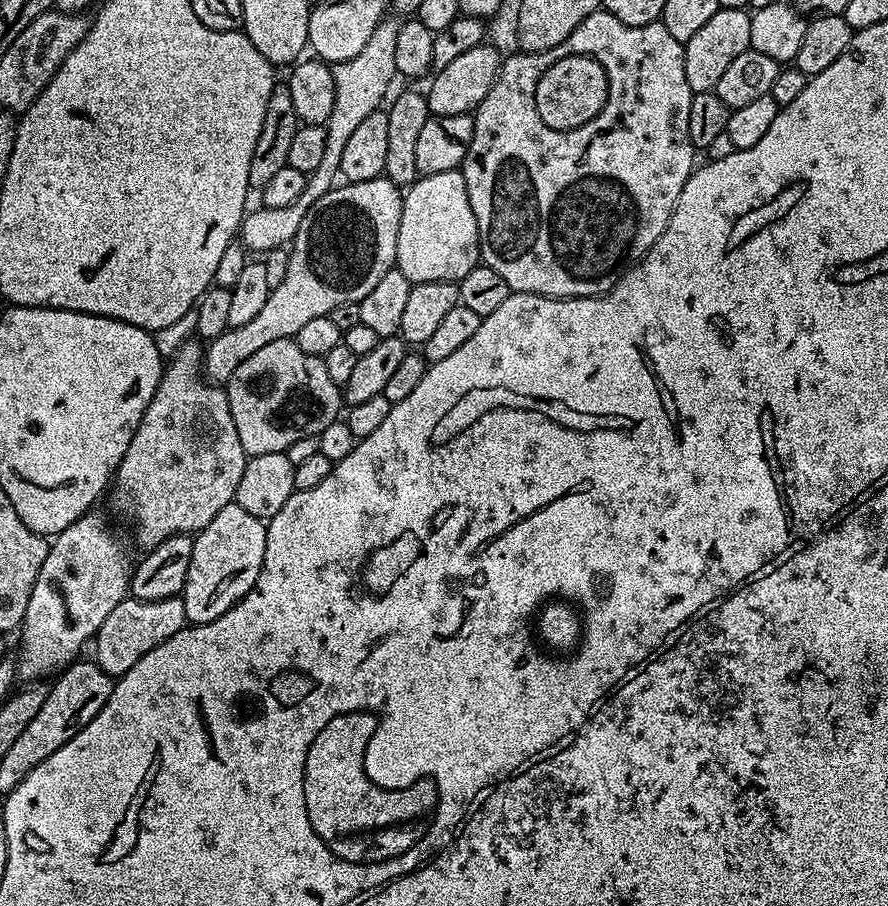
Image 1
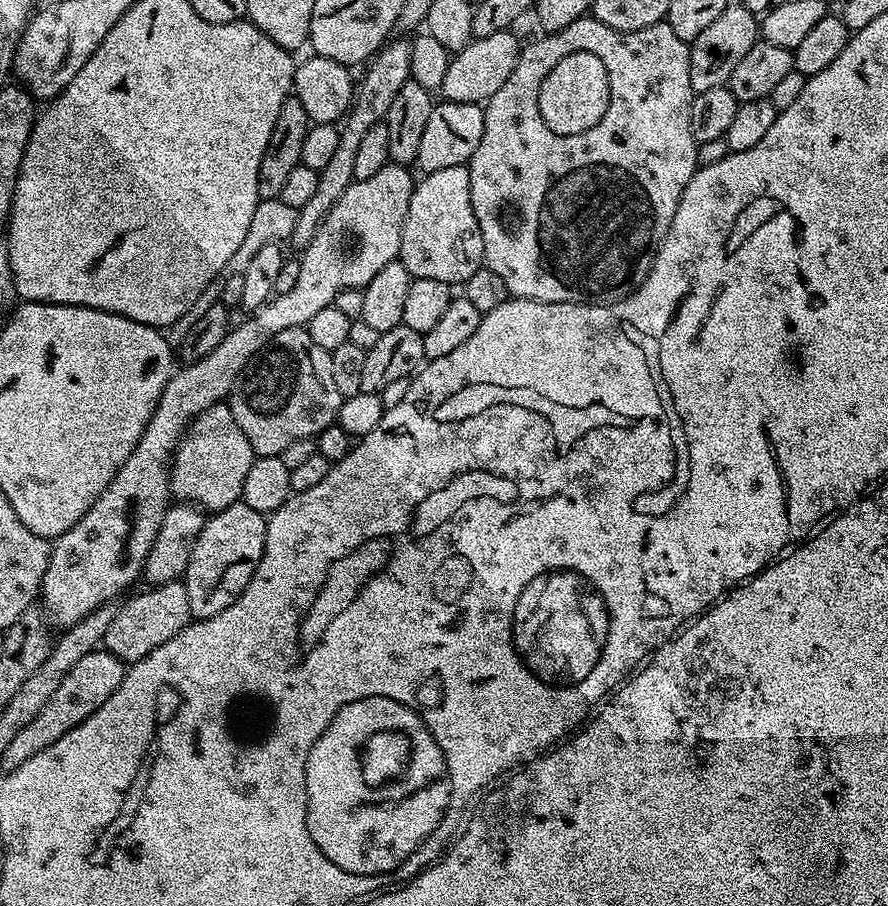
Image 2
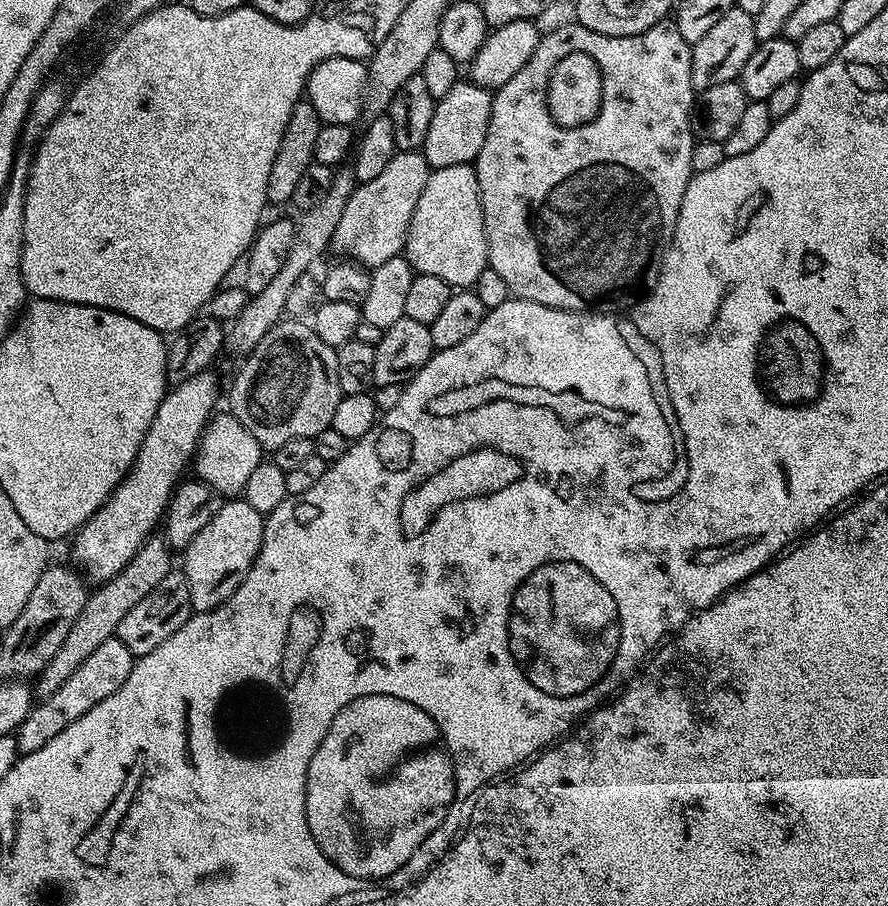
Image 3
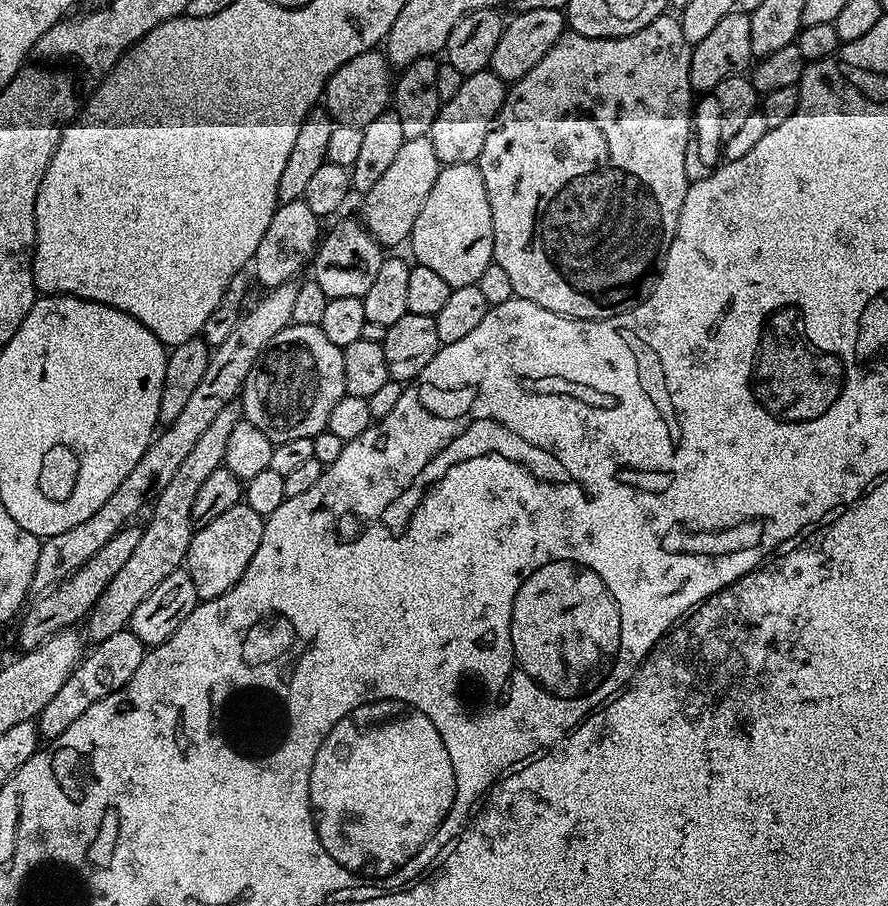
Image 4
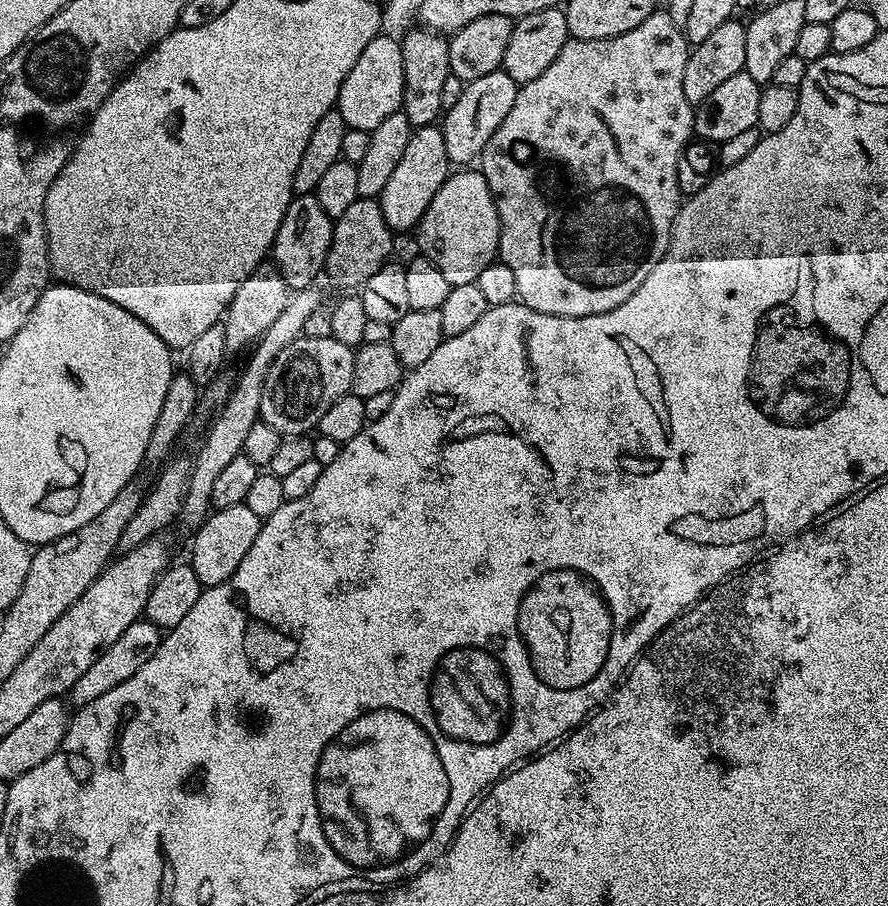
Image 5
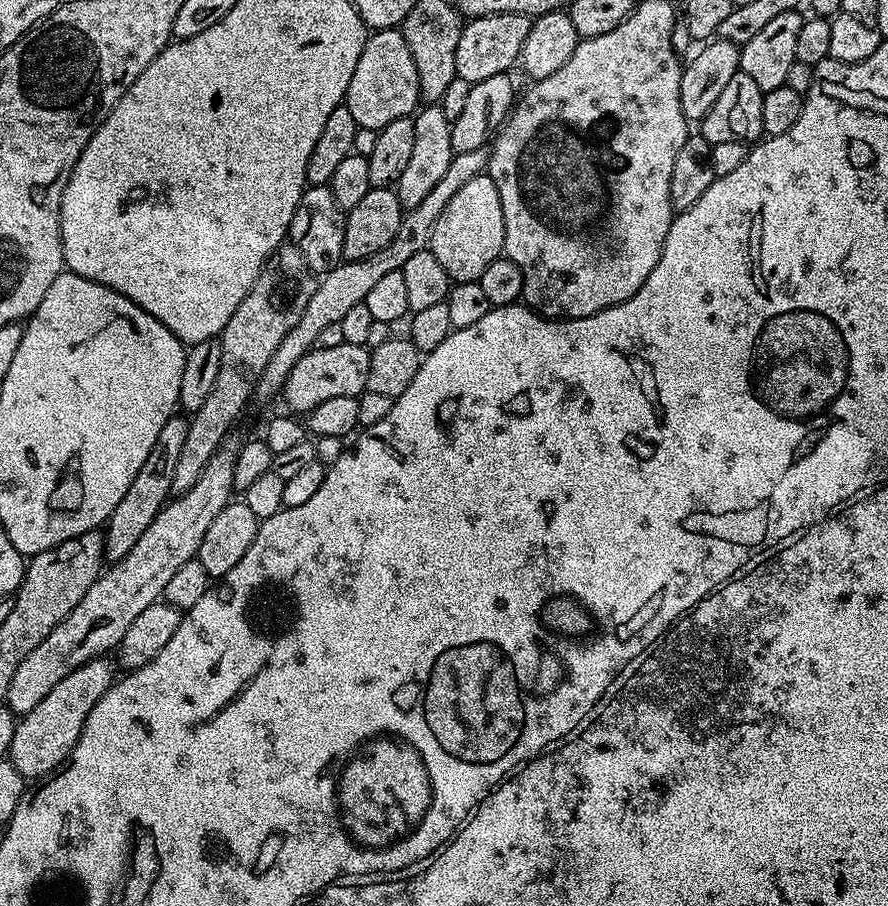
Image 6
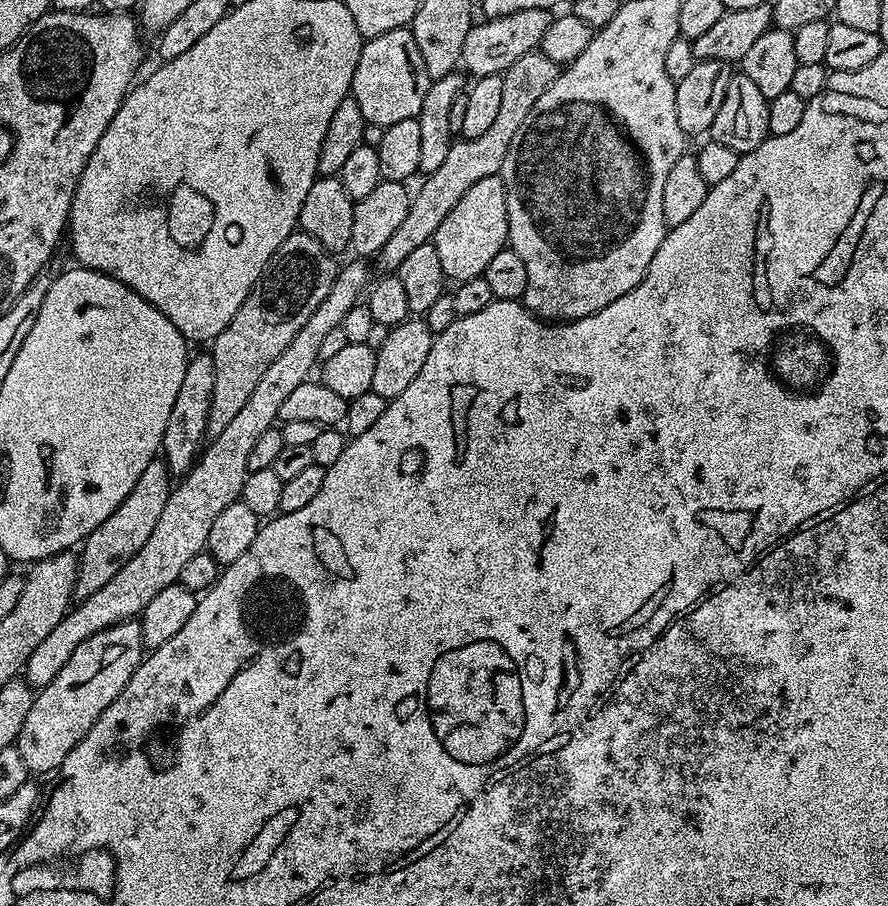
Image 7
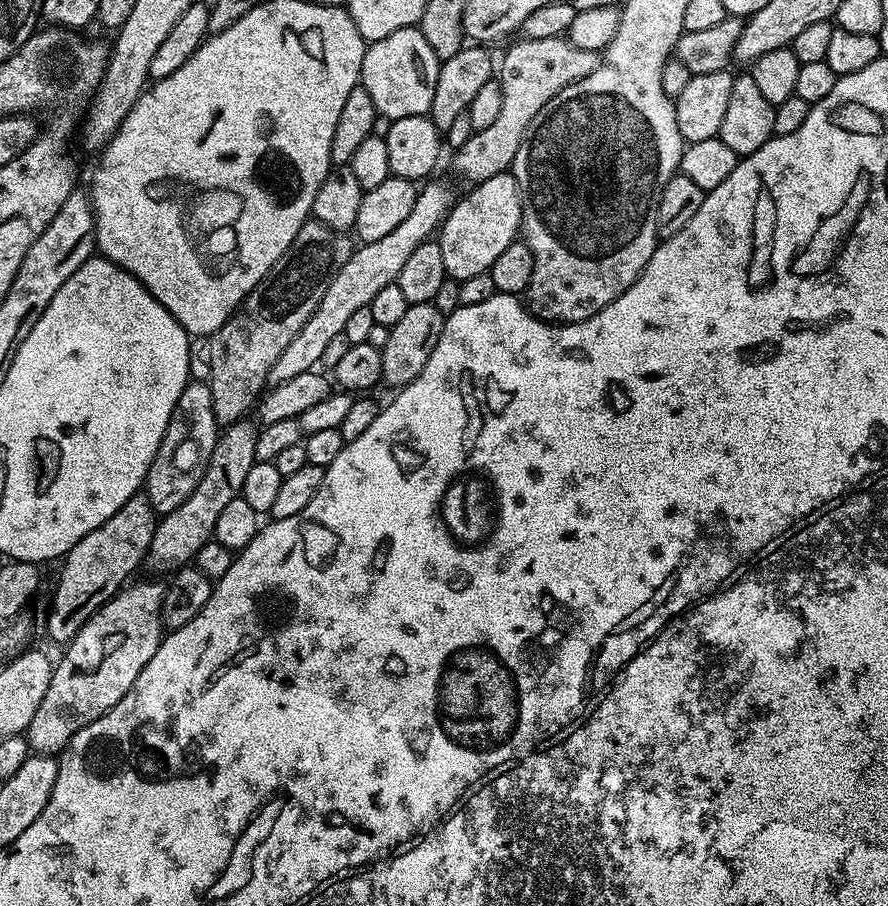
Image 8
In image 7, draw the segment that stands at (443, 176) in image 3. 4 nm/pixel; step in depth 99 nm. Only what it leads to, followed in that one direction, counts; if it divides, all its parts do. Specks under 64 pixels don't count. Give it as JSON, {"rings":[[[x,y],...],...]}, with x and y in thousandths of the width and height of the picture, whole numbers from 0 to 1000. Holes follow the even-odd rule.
{"rings":[[[563,194],[543,196],[516,219],[516,227],[498,241],[489,268],[498,298],[506,310],[517,311],[545,304],[547,294],[570,272],[572,263],[572,237],[570,236],[570,210]]]}

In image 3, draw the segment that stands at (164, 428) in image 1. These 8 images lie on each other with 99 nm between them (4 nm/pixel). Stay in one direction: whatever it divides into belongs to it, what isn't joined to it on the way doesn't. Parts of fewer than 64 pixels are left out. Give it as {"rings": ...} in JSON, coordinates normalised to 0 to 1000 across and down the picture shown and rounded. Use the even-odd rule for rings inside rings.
{"rings":[[[260,454],[250,455],[240,458],[229,481],[225,482],[218,504],[220,524],[236,534],[249,549],[266,550],[274,544],[282,523],[291,519],[300,499],[294,494],[291,483],[286,483],[286,479],[282,479],[282,475],[277,475],[277,470],[273,470],[273,466],[268,466],[268,461],[262,459]]]}

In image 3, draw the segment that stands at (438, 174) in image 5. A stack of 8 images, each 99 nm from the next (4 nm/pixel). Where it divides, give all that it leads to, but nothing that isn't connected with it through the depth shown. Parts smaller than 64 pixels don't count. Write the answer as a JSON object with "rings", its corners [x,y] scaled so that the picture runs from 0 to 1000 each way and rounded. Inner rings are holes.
{"rings":[[[447,167],[426,196],[417,196],[411,203],[402,202],[390,233],[376,254],[373,277],[418,298],[430,294],[430,289],[452,281],[459,262],[462,241],[466,241],[466,227],[480,210],[484,187],[476,167]]]}

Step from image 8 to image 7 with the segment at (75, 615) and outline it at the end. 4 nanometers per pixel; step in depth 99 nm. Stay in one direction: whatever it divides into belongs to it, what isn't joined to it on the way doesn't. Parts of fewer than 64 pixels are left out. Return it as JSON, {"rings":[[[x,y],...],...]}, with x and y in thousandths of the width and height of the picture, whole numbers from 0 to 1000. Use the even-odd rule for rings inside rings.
{"rings":[[[184,507],[171,508],[169,514],[160,519],[155,532],[151,532],[151,541],[142,545],[133,563],[128,563],[128,567],[124,567],[124,572],[119,572],[119,576],[109,581],[92,598],[88,609],[90,628],[86,635],[87,663],[101,660],[106,651],[115,651],[115,647],[119,647],[119,642],[124,642],[124,638],[128,638],[128,634],[133,634],[133,629],[137,629],[137,625],[142,625],[142,620],[146,620],[146,616],[151,616],[151,611],[164,603],[164,594],[169,594],[182,563],[187,563],[189,546],[195,538],[195,526]]]}

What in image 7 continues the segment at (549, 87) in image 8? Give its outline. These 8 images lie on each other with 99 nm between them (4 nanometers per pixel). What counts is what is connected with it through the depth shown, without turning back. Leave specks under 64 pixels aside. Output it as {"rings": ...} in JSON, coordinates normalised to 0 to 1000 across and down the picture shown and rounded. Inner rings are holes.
{"rings":[[[610,56],[598,57],[579,73],[574,73],[565,81],[568,91],[565,95],[565,118],[561,121],[561,127],[556,129],[554,138],[544,148],[538,148],[538,152],[515,153],[507,161],[507,170],[502,170],[498,183],[493,188],[481,191],[476,195],[477,204],[473,209],[467,209],[462,232],[457,232],[457,242],[453,244],[453,249],[444,254],[444,259],[439,262],[439,267],[430,272],[430,276],[421,284],[425,301],[446,302],[449,301],[454,287],[464,279],[471,272],[480,272],[490,262],[493,249],[498,249],[498,241],[516,227],[516,219],[534,205],[543,196],[563,194],[568,180],[570,179],[570,166],[574,166],[574,157],[579,157],[579,148],[588,143],[588,135],[592,135],[592,126],[601,121],[601,113],[615,104],[615,99],[633,78],[632,72],[624,70]]]}

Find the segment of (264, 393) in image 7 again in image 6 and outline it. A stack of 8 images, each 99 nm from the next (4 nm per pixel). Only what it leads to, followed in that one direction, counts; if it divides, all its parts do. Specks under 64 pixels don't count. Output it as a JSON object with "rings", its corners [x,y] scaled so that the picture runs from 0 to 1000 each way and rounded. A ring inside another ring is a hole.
{"rings":[[[250,492],[239,502],[236,510],[232,510],[223,532],[218,532],[214,541],[190,551],[173,572],[173,576],[164,581],[160,594],[151,598],[146,611],[142,611],[142,616],[130,619],[125,625],[118,626],[106,642],[106,647],[97,651],[92,664],[88,664],[88,669],[83,669],[83,673],[79,673],[79,678],[74,678],[74,682],[70,682],[70,687],[65,687],[65,691],[61,691],[61,695],[56,695],[56,700],[47,704],[47,709],[43,709],[38,717],[34,717],[34,722],[29,722],[29,726],[25,726],[25,735],[20,735],[20,740],[16,740],[16,748],[11,748],[7,769],[8,785],[15,788],[26,788],[38,784],[38,779],[43,779],[43,775],[47,775],[47,770],[52,770],[52,766],[56,766],[56,762],[61,762],[61,757],[65,757],[65,753],[74,748],[74,744],[88,740],[88,735],[97,731],[116,725],[125,715],[126,719],[134,716],[142,695],[146,695],[146,687],[151,687],[151,682],[155,682],[155,678],[160,678],[164,669],[177,666],[184,659],[187,642],[191,642],[191,637],[207,621],[224,615],[227,594],[232,591],[236,576],[241,576],[241,572],[250,567],[250,563],[264,547],[264,510],[267,496],[257,493]]]}

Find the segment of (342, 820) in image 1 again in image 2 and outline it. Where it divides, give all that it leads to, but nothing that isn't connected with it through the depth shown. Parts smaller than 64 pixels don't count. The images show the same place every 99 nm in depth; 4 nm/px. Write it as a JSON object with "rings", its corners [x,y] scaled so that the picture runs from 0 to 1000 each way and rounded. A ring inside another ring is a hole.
{"rings":[[[405,773],[405,777],[387,781],[387,786],[378,790],[378,799],[367,801],[369,812],[356,821],[351,839],[345,839],[345,907],[351,909],[351,923],[356,923],[356,914],[360,914],[360,909],[369,909],[374,901],[383,901],[392,887],[417,882],[410,874],[405,852],[401,852],[401,821],[405,821],[414,808],[423,808],[423,804],[459,804],[459,808],[468,812],[468,834],[464,834],[464,852],[459,852],[461,868],[483,865],[486,857],[495,852],[495,830],[491,830],[491,821],[482,817],[482,808],[468,799],[468,790],[464,790],[464,786],[455,786],[455,781],[450,781],[450,777],[441,777],[441,773]]]}

